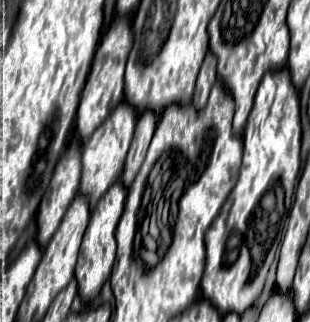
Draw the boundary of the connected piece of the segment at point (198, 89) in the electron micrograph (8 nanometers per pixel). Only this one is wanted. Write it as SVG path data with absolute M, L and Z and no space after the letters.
M207 52L207 56L205 56L205 60L201 64L201 70L199 70L199 76L197 76L197 84L195 84L195 94L193 94L193 104L195 104L197 110L201 110L205 106L209 90L217 80L215 66L217 66L215 56L211 52Z

